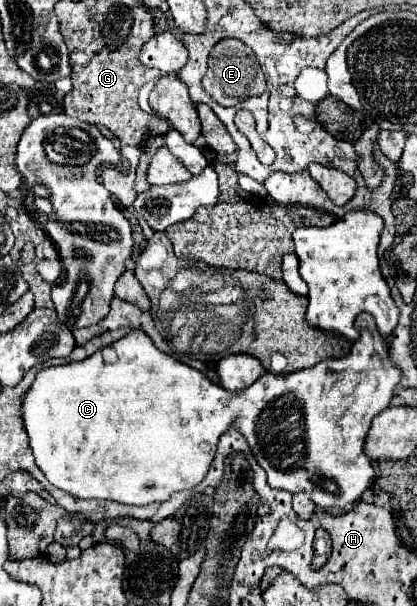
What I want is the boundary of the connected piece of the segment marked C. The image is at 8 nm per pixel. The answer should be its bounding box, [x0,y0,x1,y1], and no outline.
[23,314,401,508]

